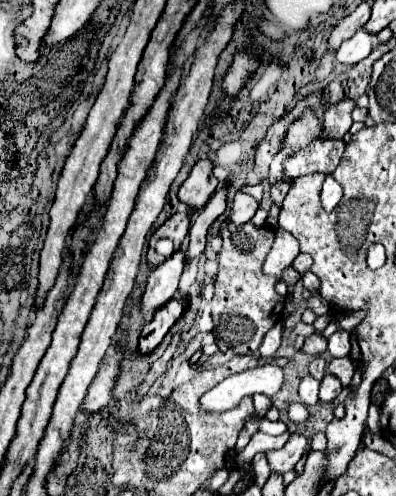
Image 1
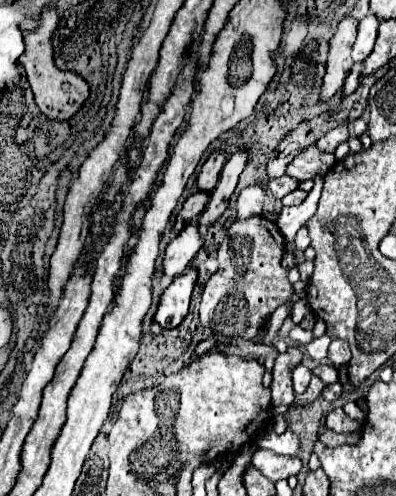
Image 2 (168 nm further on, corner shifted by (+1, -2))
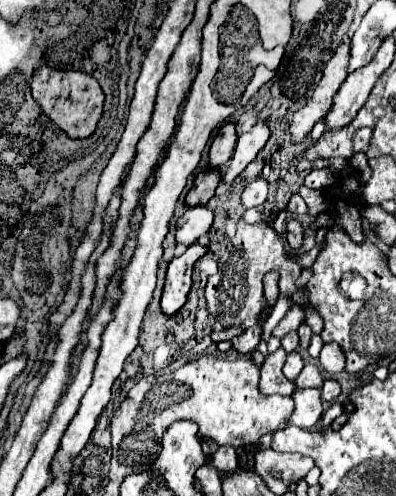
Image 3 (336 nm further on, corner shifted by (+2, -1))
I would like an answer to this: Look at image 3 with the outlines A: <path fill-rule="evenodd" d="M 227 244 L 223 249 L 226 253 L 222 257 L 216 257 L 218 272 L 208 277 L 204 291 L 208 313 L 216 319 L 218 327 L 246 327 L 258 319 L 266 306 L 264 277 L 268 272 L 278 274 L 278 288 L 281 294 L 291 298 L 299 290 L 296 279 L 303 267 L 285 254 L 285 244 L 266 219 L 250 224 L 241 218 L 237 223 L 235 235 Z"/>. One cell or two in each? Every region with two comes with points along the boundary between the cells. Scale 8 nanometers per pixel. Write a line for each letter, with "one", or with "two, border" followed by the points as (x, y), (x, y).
A: one

